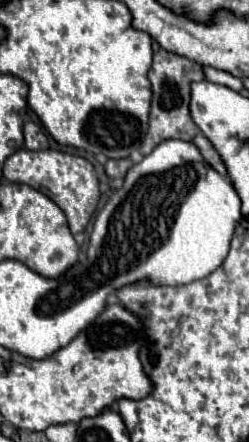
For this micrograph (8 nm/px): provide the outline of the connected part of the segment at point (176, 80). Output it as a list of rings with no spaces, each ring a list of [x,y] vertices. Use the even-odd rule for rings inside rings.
[[[160,50],[154,54],[154,64],[150,68],[150,74],[148,74],[148,80],[152,82],[152,110],[150,110],[150,130],[140,146],[140,154],[150,154],[150,150],[154,150],[154,146],[158,146],[160,142],[168,140],[168,138],[182,138],[182,140],[192,140],[196,134],[198,134],[198,128],[194,126],[192,118],[190,118],[190,82],[194,80],[202,80],[204,78],[204,72],[202,72],[202,66],[184,58],[184,56],[178,56],[178,54],[172,54],[172,52],[166,52],[166,50]]]

